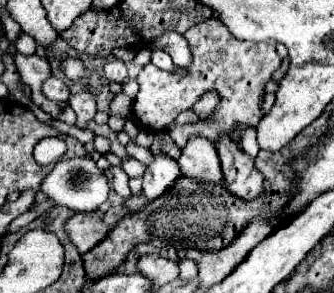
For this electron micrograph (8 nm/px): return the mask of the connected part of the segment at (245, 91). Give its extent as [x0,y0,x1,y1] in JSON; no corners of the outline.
[132,20,282,150]

